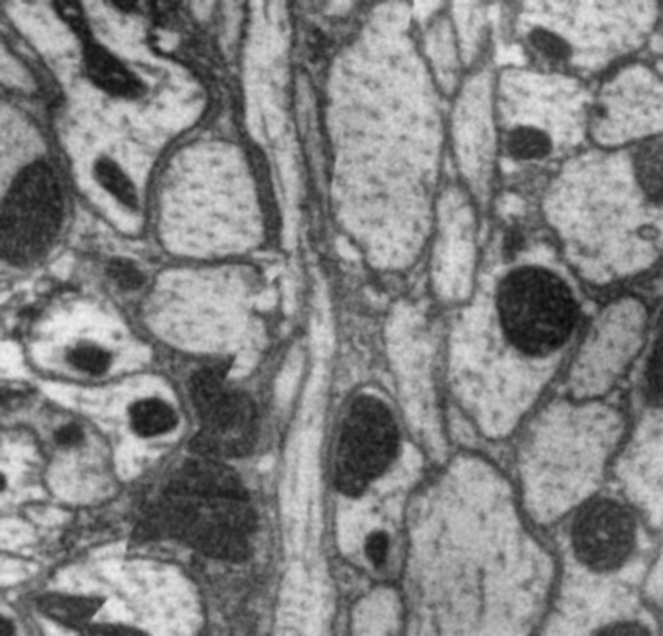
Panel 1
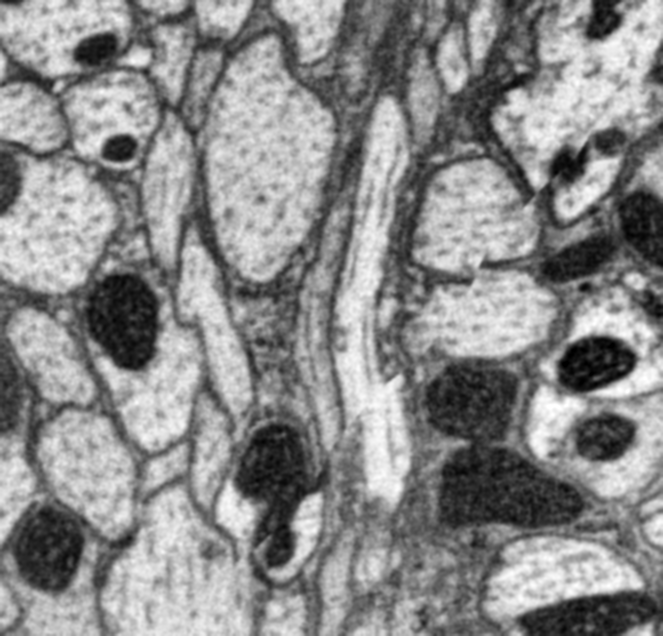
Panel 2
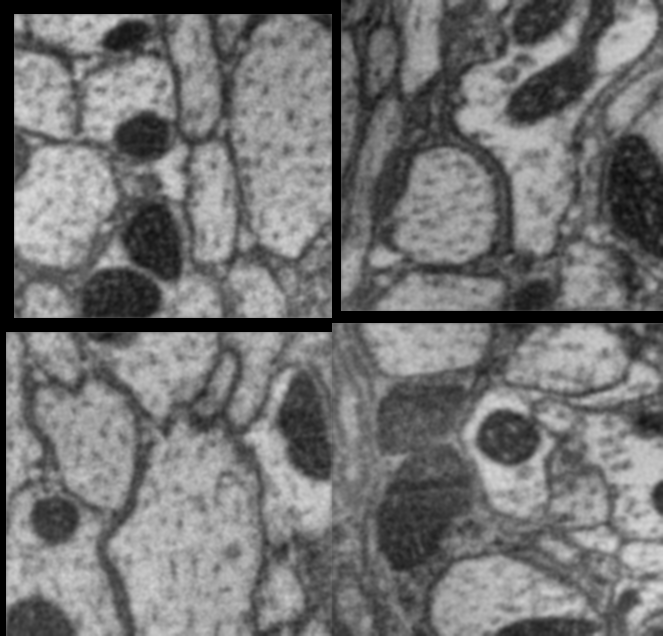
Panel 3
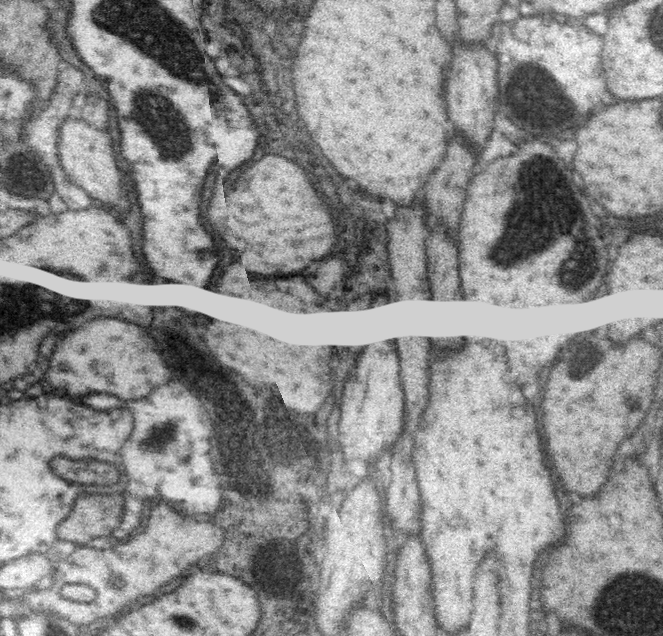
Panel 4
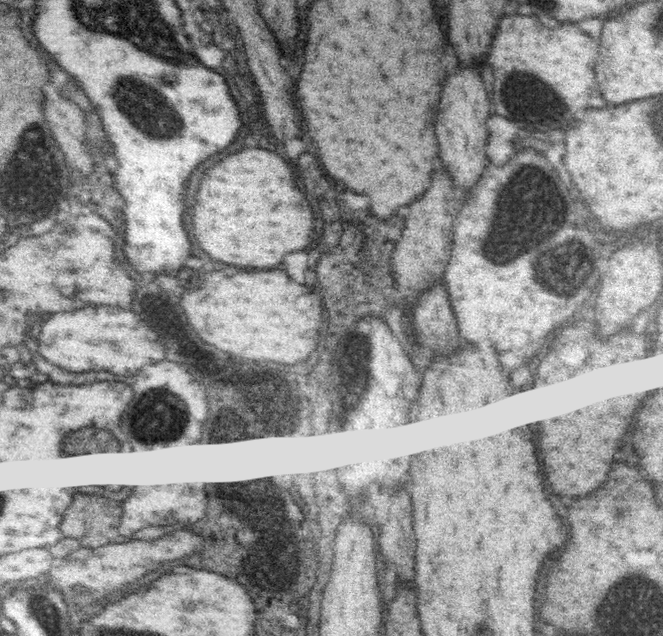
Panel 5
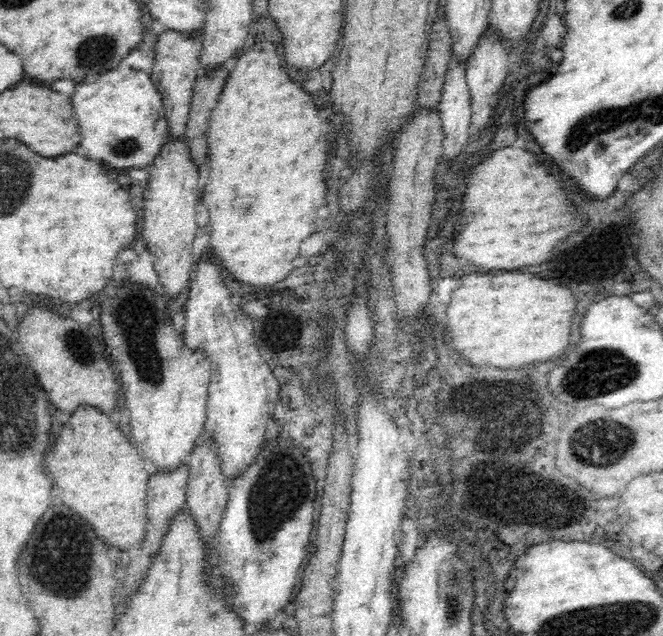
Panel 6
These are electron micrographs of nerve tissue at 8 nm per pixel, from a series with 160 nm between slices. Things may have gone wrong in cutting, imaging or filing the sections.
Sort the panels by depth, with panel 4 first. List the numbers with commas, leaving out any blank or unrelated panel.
4, 5, 3, 1, 2, 6

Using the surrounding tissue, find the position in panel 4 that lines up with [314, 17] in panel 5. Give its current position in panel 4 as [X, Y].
[320, 28]

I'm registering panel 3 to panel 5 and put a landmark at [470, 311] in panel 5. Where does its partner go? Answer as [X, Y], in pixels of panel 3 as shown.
[195, 339]

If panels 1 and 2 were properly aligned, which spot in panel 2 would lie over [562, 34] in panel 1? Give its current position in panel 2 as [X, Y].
[87, 31]

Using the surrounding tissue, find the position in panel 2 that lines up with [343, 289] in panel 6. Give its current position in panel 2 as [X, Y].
[336, 298]

